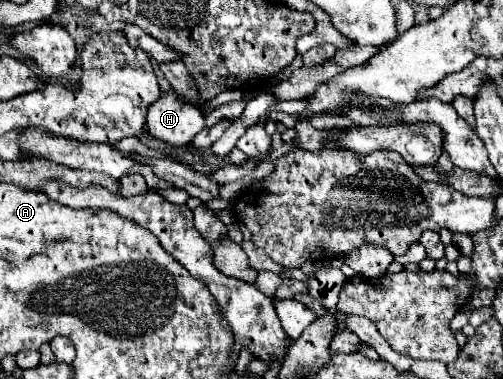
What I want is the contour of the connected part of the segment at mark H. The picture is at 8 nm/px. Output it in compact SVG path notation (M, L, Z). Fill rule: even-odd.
M168 90L148 106L148 134L172 146L184 146L192 142L192 138L204 126L206 122L202 112L196 106L182 102L174 90Z

